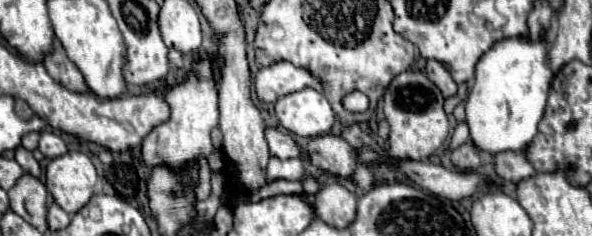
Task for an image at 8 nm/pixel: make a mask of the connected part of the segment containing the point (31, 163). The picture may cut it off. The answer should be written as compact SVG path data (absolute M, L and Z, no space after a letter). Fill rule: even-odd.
M18 148L16 150L16 162L22 166L22 170L24 172L28 172L28 174L32 174L32 176L40 176L40 164L36 162L36 158L32 156L32 152L30 150L26 150L26 148Z

